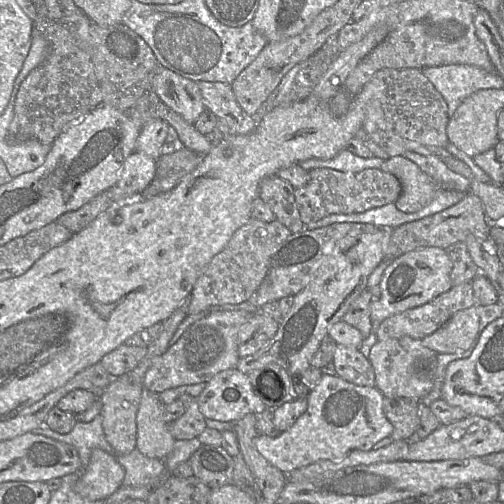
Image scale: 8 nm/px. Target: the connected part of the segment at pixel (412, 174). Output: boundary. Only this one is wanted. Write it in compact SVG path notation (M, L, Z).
M403 156L389 157L380 170L393 174L401 182L402 192L396 207L404 213L419 211L433 200L440 189L427 173Z

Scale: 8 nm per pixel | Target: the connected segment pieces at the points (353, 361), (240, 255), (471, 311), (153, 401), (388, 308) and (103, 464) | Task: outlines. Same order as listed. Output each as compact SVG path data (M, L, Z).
M337 344L333 359L337 375L358 386L375 387L375 372L359 348Z
M251 218L237 229L225 248L212 258L195 282L188 315L248 301L264 280L272 255L291 234L292 232L277 219L265 222Z
M477 305L460 310L439 329L424 337L422 343L437 354L453 354L468 350L479 330Z
M144 387L136 425L136 448L139 452L148 458L164 460L172 451L175 439L167 429L165 405L159 399L159 394Z
M424 247L404 253L395 258L383 273L380 289L381 296L377 301L371 301L370 312L371 320L382 322L386 318L401 313L405 310L421 306L438 295L447 292L453 287L451 281L452 262L445 249L438 247Z
M102 449L92 450L89 464L74 485L74 491L89 501L105 500L123 483L125 471Z

